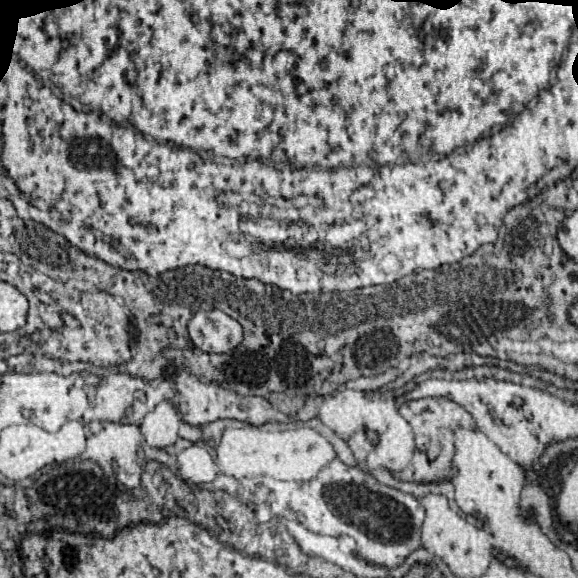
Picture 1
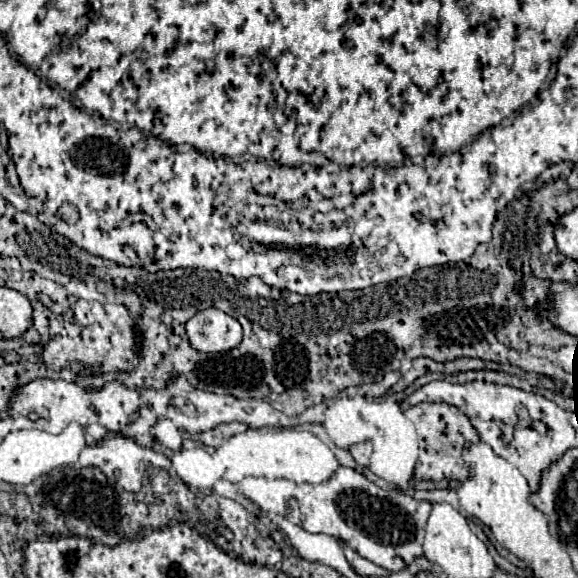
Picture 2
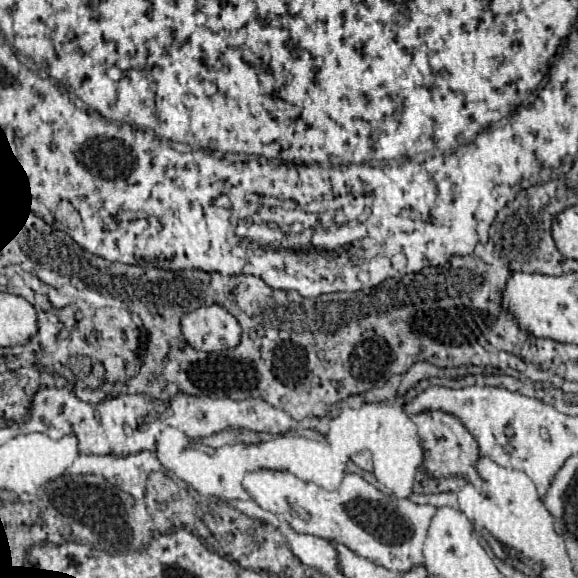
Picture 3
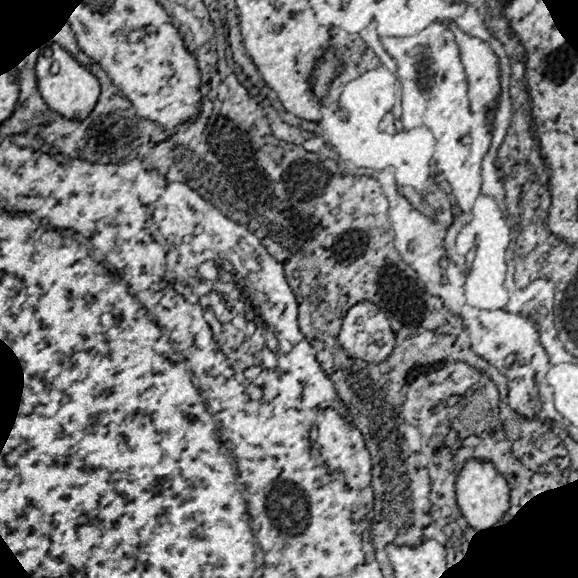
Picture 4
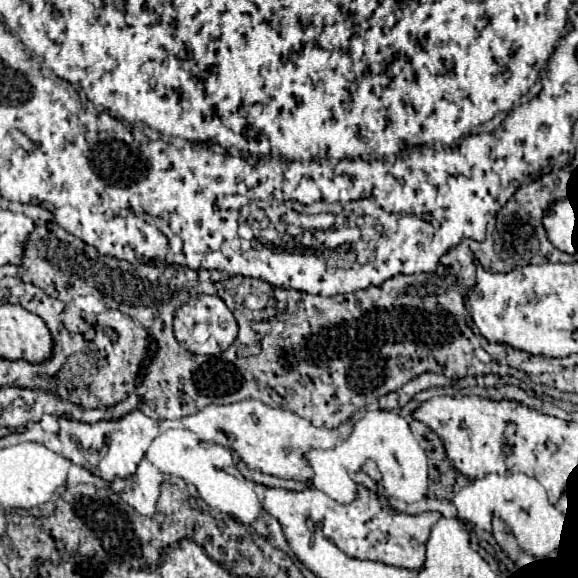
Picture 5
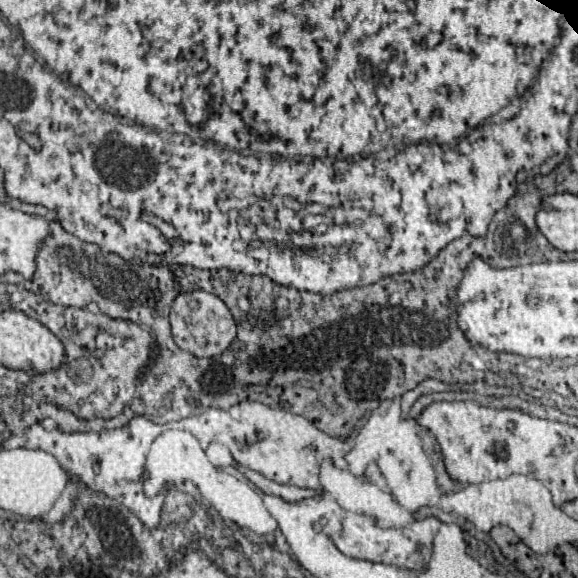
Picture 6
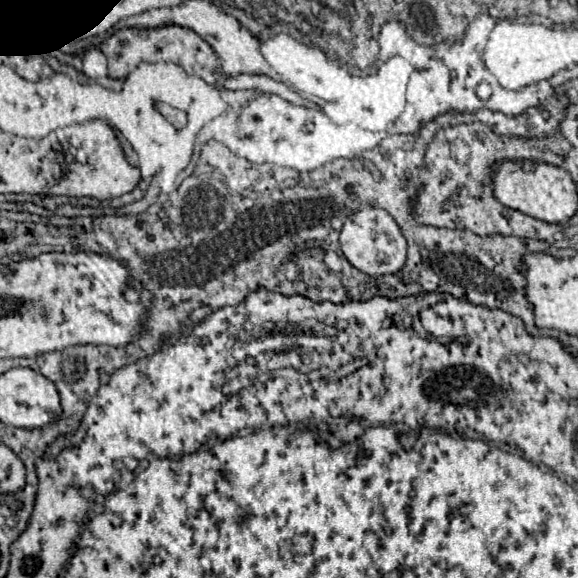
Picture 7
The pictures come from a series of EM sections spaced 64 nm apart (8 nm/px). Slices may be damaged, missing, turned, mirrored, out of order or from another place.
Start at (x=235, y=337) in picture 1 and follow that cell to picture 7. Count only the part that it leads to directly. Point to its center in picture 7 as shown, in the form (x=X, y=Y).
(x=371, y=240)

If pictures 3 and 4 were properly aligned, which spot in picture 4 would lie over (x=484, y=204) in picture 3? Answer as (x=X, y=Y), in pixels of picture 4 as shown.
(x=106, y=180)

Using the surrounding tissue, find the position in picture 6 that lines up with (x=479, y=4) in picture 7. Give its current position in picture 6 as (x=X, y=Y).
(x=60, y=544)

